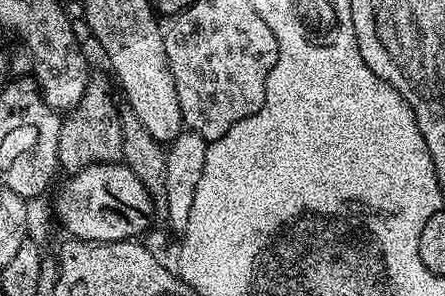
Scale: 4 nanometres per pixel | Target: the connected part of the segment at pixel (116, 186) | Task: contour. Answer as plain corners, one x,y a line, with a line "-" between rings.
122,162
113,164
89,164
69,177
70,181
58,192
54,200
54,212
58,220
70,231
75,240
91,240
92,242
116,242
141,237
141,232
150,228
150,219
154,216
156,201
145,189
140,179

